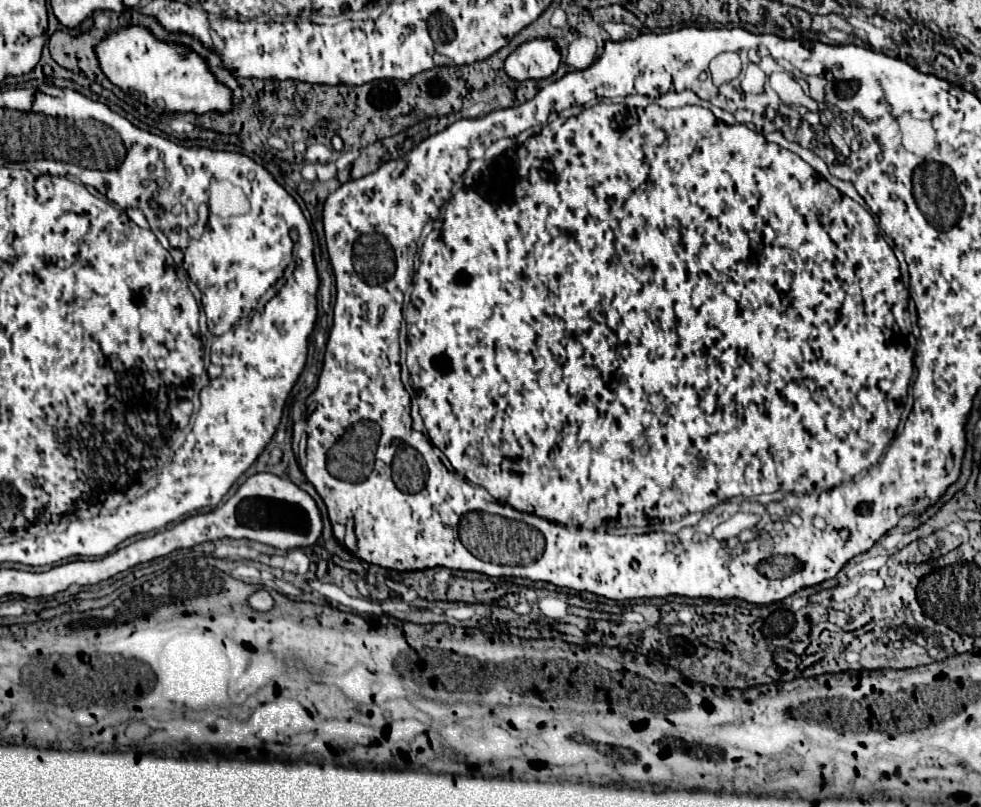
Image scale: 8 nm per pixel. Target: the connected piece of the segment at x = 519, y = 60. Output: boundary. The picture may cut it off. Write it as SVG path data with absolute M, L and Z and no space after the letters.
M531 39L521 43L507 59L505 71L515 81L543 79L557 71L561 63L559 49L551 39Z

